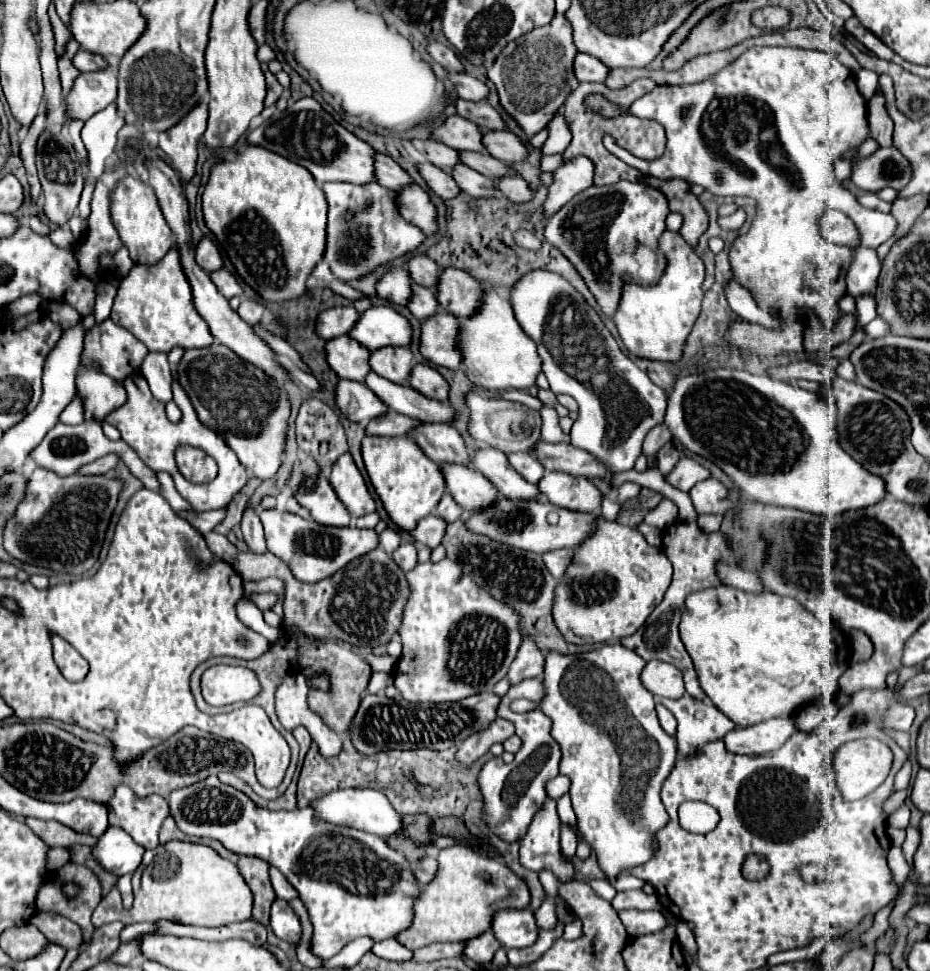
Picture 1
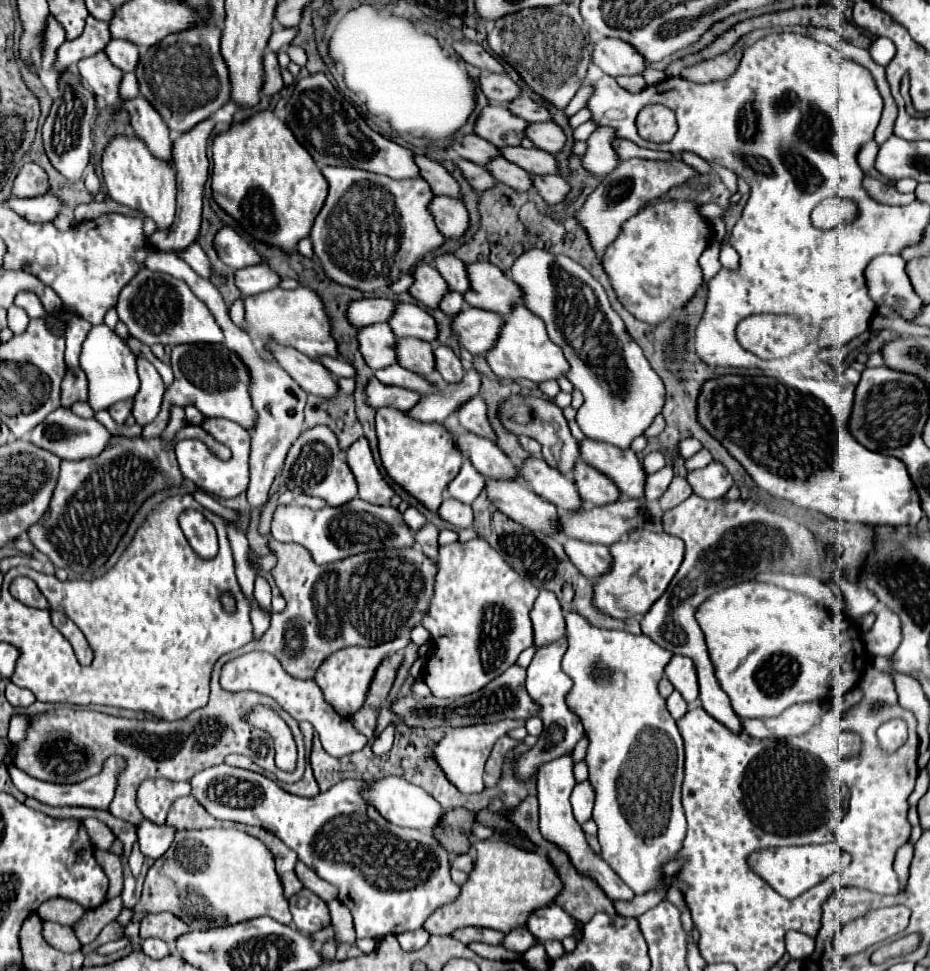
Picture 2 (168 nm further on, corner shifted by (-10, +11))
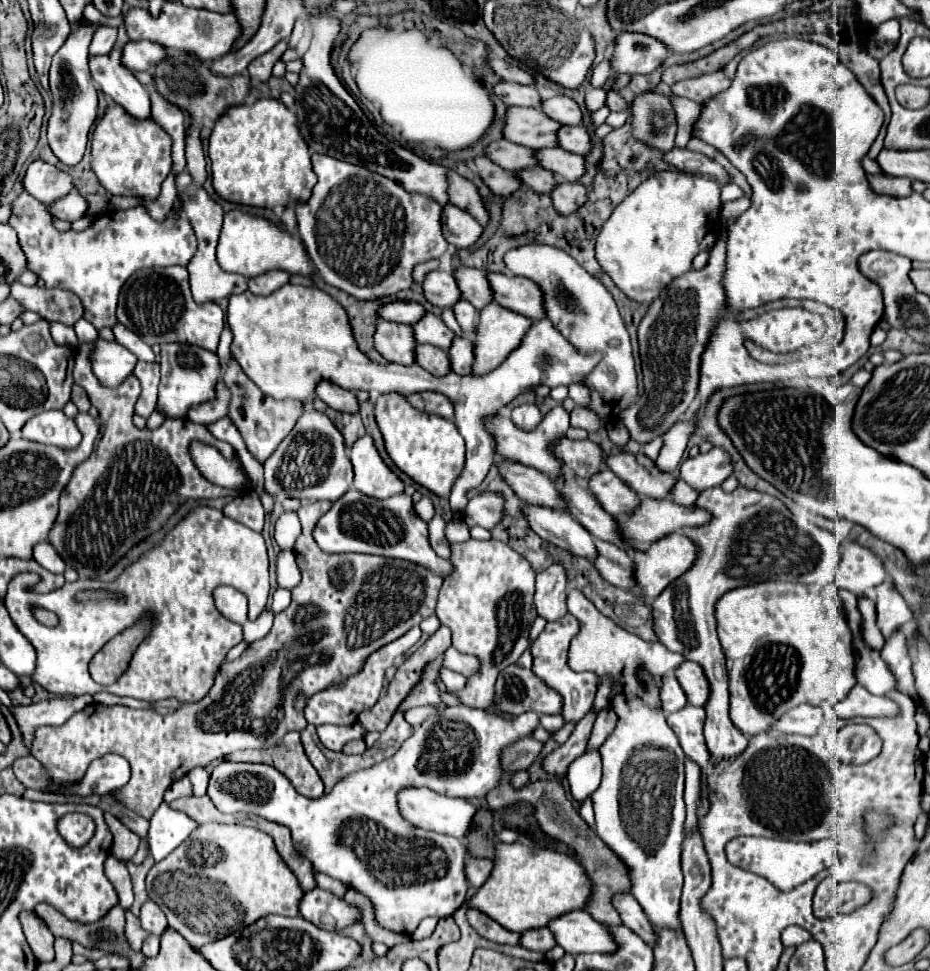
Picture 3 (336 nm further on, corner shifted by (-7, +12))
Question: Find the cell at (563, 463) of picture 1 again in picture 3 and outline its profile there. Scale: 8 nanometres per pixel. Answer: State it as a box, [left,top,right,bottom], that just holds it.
[606,452,674,498]

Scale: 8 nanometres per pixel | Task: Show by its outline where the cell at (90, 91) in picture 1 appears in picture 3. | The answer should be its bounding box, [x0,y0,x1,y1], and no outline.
[90,26,116,54]

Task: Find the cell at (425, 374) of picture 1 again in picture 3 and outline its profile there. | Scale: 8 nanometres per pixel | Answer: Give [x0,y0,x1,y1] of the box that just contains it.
[448,338,474,376]

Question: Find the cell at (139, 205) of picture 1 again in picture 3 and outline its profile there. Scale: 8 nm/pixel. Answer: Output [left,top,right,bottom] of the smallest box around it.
[92,106,172,200]

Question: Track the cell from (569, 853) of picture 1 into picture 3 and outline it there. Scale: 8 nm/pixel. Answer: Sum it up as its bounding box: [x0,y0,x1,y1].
[568,752,602,804]

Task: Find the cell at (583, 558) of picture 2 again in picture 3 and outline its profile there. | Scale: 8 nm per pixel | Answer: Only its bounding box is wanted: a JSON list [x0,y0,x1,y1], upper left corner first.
[592,538,632,590]

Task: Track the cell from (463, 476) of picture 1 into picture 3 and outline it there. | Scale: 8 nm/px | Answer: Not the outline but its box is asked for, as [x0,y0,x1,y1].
[524,506,596,560]

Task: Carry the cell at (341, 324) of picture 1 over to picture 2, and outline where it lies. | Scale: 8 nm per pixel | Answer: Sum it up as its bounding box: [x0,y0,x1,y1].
[347,299,395,329]

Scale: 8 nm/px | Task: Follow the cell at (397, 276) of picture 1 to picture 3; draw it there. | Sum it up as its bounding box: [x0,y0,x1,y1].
[422,270,460,308]

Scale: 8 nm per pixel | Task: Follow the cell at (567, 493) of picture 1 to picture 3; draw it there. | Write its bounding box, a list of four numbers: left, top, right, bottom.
[588,470,640,516]

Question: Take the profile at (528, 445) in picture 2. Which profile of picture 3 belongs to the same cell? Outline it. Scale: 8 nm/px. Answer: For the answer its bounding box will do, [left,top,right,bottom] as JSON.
[512,404,542,430]

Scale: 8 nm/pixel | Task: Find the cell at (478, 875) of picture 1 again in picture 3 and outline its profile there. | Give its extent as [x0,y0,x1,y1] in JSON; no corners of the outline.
[466,840,590,934]

